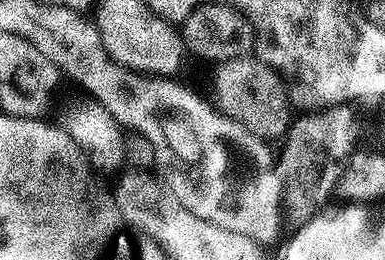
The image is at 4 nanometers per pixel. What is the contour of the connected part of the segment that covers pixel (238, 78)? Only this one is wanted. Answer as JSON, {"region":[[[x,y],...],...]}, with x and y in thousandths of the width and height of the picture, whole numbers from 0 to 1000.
{"region":[[[644,208],[610,215],[603,231],[574,231],[558,262],[548,381],[561,427],[608,465],[647,527],[668,542],[725,542],[753,473],[753,385],[730,296]]]}

